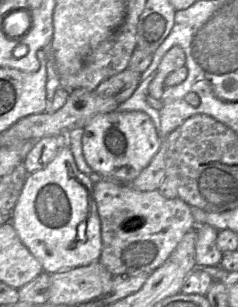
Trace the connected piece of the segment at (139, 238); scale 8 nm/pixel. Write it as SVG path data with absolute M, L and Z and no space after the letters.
M99 180L93 185L101 223L100 262L114 276L153 273L175 250L184 235L196 228L191 206L179 197L169 199L160 191L140 191L129 184Z

